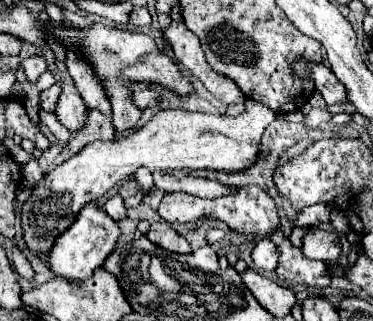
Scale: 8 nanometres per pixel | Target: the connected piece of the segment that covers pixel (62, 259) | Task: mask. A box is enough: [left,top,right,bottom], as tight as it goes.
[49,202,121,280]

